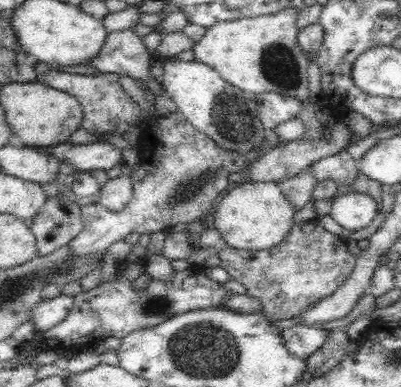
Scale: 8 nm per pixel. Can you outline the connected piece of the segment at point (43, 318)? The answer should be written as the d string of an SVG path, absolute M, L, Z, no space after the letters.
M63 294L58 295L56 299L41 298L31 311L31 319L36 331L45 332L60 323L71 310L73 301L74 299Z

